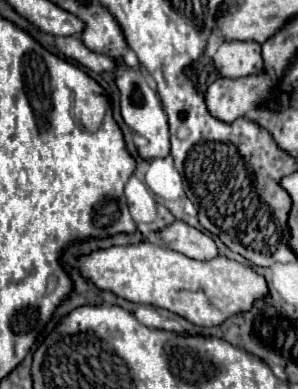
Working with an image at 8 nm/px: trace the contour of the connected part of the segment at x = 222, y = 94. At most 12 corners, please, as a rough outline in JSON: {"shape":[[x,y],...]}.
{"shape":[[268,74],[220,78],[206,90],[214,118],[255,120]]}

